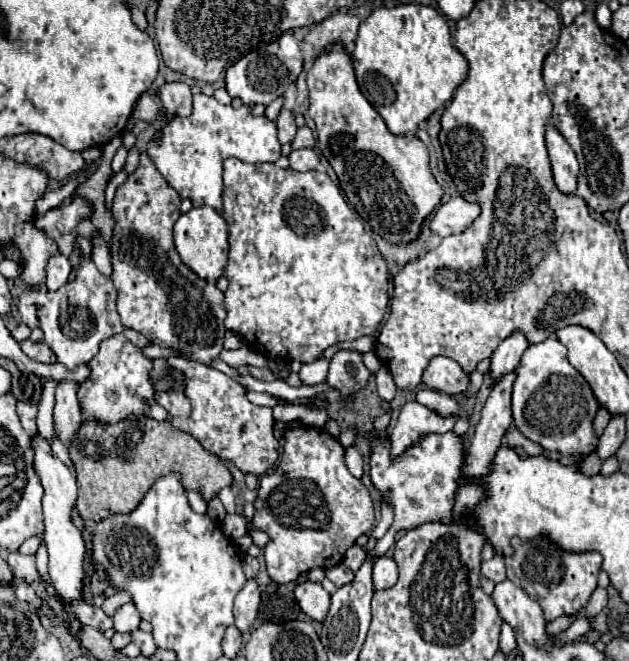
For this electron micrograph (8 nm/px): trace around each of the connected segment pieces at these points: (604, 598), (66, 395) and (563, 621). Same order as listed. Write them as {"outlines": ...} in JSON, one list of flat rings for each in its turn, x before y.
{"outlines":[[[598,587,598,589,594,591,594,595,590,597,586,609,582,609,582,613,578,613,578,617,582,617,582,615,594,617,594,615,598,615,598,613,606,607,606,603,608,603,608,591,602,589,602,587]],[[64,379,56,389,56,407,54,407,54,429,58,437,68,445,78,425,82,423,82,411,78,403,78,381]],[[558,617,558,621,552,621,552,623,548,623,546,625,546,633,552,637,556,637,558,633,562,633,574,619,578,619,578,617]]]}

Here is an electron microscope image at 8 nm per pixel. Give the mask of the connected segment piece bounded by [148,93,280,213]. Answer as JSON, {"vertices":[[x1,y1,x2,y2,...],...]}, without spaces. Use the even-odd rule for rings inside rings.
{"vertices":[[194,95,194,111,190,117,174,117,168,125,162,127,162,137,148,143,148,157,154,161,160,175,166,183,182,197,190,199,194,207,208,205,214,211,222,213,222,163,228,157,236,157,244,163,276,163,280,157,280,143,276,137,276,125,266,117,254,117,248,105,234,109,232,105,222,105,214,97]]}

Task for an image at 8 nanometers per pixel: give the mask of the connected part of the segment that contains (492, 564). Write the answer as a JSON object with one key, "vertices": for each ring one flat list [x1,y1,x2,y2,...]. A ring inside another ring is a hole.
{"vertices":[[497,551,490,561,482,561,482,575,494,583,500,583,506,579,504,556,501,551]]}

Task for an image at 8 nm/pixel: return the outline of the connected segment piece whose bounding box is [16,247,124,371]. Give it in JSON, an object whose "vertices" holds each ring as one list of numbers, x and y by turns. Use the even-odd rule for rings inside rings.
{"vertices":[[74,249,72,263,76,267,76,277,62,285,58,291,42,291,26,287,18,297,16,321,30,329,40,327,44,333,44,343,56,353,58,361,66,369,76,369,98,355,100,343,124,331,124,325,116,311,116,289,110,277,102,275,92,263,90,255]]}

